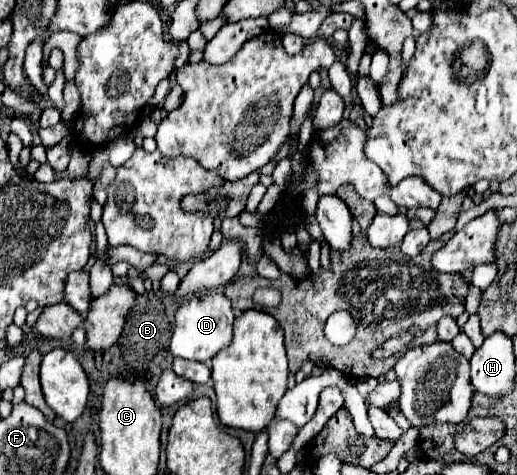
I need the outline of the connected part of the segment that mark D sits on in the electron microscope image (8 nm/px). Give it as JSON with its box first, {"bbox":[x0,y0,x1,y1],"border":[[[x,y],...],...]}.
{"bbox":[170,294,234,362],"border":[[[204,294],[194,296],[192,300],[184,302],[176,310],[176,328],[170,340],[170,352],[178,358],[196,360],[196,362],[210,362],[222,348],[232,342],[232,322],[234,312],[224,294]]]}

